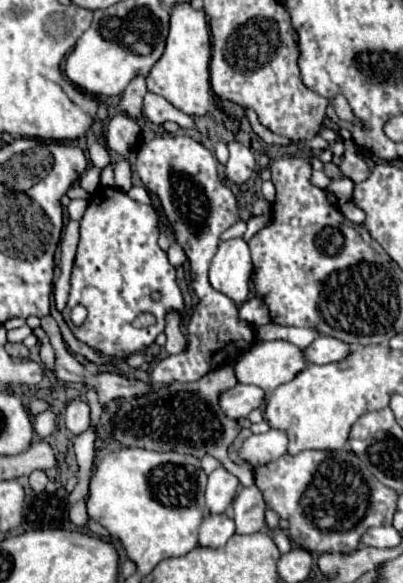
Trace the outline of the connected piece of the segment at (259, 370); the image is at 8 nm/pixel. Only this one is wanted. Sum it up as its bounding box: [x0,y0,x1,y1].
[234,341,306,393]

